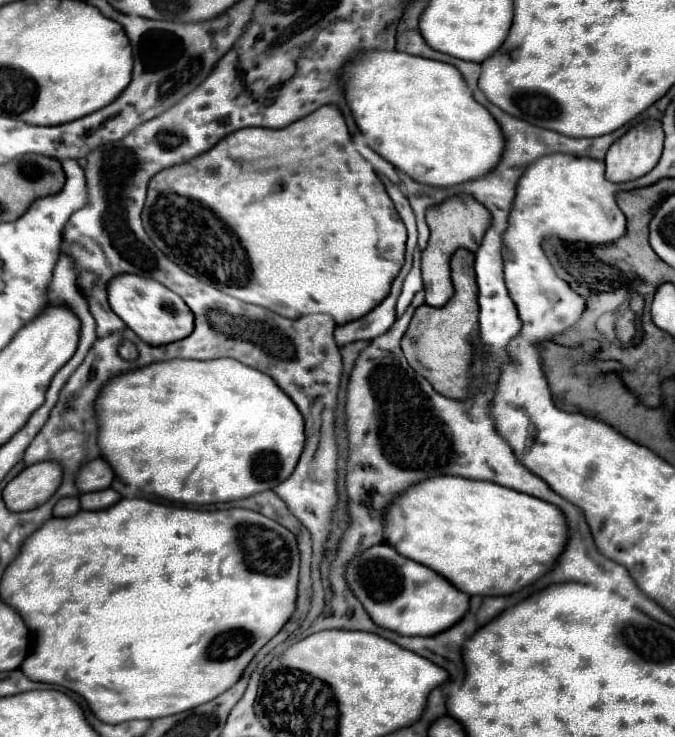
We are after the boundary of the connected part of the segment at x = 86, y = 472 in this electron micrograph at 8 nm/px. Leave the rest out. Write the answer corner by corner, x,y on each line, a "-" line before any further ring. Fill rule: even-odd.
94,459
80,469
76,485
82,493
90,493
90,491
108,489
112,485
112,481
114,481
112,467
104,459

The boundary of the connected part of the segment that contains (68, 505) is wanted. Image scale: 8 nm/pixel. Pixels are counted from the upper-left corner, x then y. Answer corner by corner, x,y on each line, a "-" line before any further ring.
66,497
58,501
54,507
54,517
72,517
74,513
80,511
80,499
78,497

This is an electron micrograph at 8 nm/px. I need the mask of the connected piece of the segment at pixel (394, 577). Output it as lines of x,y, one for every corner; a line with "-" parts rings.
388,543
374,545
374,547
366,549
366,553
352,559
348,569
346,569
346,581
352,587
358,601
362,601
364,609
370,613
370,617
376,625
380,625
384,629
390,629
390,631
396,631
400,635
408,635
408,637
432,637
432,635
438,635
442,631
448,631
470,609
470,595
456,589
450,581
446,581
442,575
438,575
430,567
402,557

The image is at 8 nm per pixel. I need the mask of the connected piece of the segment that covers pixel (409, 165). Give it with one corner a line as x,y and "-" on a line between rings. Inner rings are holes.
396,49
360,53
344,69
344,93
368,147
422,185
446,189
480,179
502,157
500,125
472,97
454,65

